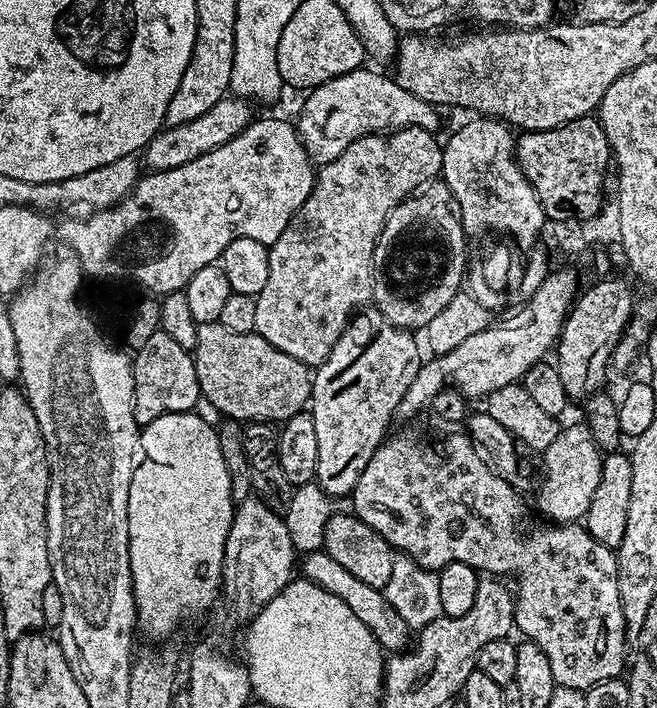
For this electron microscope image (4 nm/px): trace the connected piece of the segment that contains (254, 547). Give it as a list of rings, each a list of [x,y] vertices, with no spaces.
[[[255,494],[237,503],[228,537],[224,540],[222,600],[225,600],[225,614],[232,620],[251,621],[293,579],[292,559],[296,560],[297,556],[281,513],[266,506]]]

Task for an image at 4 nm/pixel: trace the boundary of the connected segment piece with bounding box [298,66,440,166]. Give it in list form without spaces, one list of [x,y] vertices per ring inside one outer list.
[[[368,66],[330,78],[305,96],[308,97],[300,108],[298,131],[308,157],[316,166],[334,162],[350,142],[358,142],[363,136],[397,132],[399,128],[421,128],[435,133],[440,124],[437,105],[418,98],[418,94],[410,94],[410,90],[402,90],[391,75],[371,72]]]

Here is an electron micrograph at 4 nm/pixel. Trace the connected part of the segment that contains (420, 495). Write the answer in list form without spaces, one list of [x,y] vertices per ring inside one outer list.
[[[463,431],[456,432],[453,436],[448,436],[445,440],[423,440],[420,436],[415,436],[412,432],[400,432],[395,436],[395,434],[389,435],[387,439],[385,439],[384,443],[378,446],[378,450],[374,454],[374,458],[370,458],[370,462],[366,462],[366,470],[362,470],[362,478],[358,478],[358,482],[354,486],[354,490],[352,491],[350,497],[350,505],[351,511],[359,518],[362,522],[366,522],[366,526],[370,526],[370,530],[374,530],[378,535],[381,536],[383,540],[385,540],[392,549],[394,549],[397,553],[409,556],[411,560],[414,562],[418,562],[418,566],[422,566],[423,568],[431,568],[433,570],[439,570],[445,568],[446,566],[450,566],[456,560],[458,562],[462,562],[466,566],[470,566],[471,568],[475,568],[477,573],[491,574],[496,578],[508,578],[504,576],[513,576],[516,579],[516,588],[514,584],[514,599],[516,601],[516,619],[514,621],[515,631],[518,633],[521,632],[523,639],[525,641],[537,644],[542,650],[542,654],[546,654],[547,661],[550,662],[550,670],[554,673],[554,678],[556,679],[557,685],[561,688],[578,688],[581,690],[587,690],[595,686],[598,682],[606,682],[607,680],[617,679],[625,671],[626,668],[626,656],[624,660],[624,644],[626,645],[626,637],[624,635],[624,619],[622,618],[622,598],[618,598],[618,582],[616,581],[616,553],[611,548],[607,548],[606,546],[602,546],[602,542],[598,542],[593,536],[591,536],[588,532],[587,527],[581,526],[579,523],[574,524],[558,524],[555,522],[539,522],[540,524],[535,524],[532,521],[533,513],[530,511],[528,513],[528,508],[524,505],[524,500],[519,491],[513,488],[512,485],[507,484],[502,478],[498,478],[498,474],[494,474],[494,470],[491,466],[489,466],[476,452],[475,446],[472,445],[472,439],[468,437]]]

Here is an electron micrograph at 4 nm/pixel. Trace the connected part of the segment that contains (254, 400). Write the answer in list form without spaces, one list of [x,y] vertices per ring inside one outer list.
[[[219,322],[198,324],[198,342],[194,349],[194,359],[201,397],[206,404],[208,400],[210,407],[217,408],[221,417],[239,422],[272,424],[289,420],[294,414],[309,407],[312,399],[313,369],[298,362],[298,358],[290,358],[290,354],[282,354],[278,346],[270,346],[270,342],[266,342],[266,338],[259,336],[256,331],[250,334],[234,334],[234,330],[226,330],[226,326]]]

